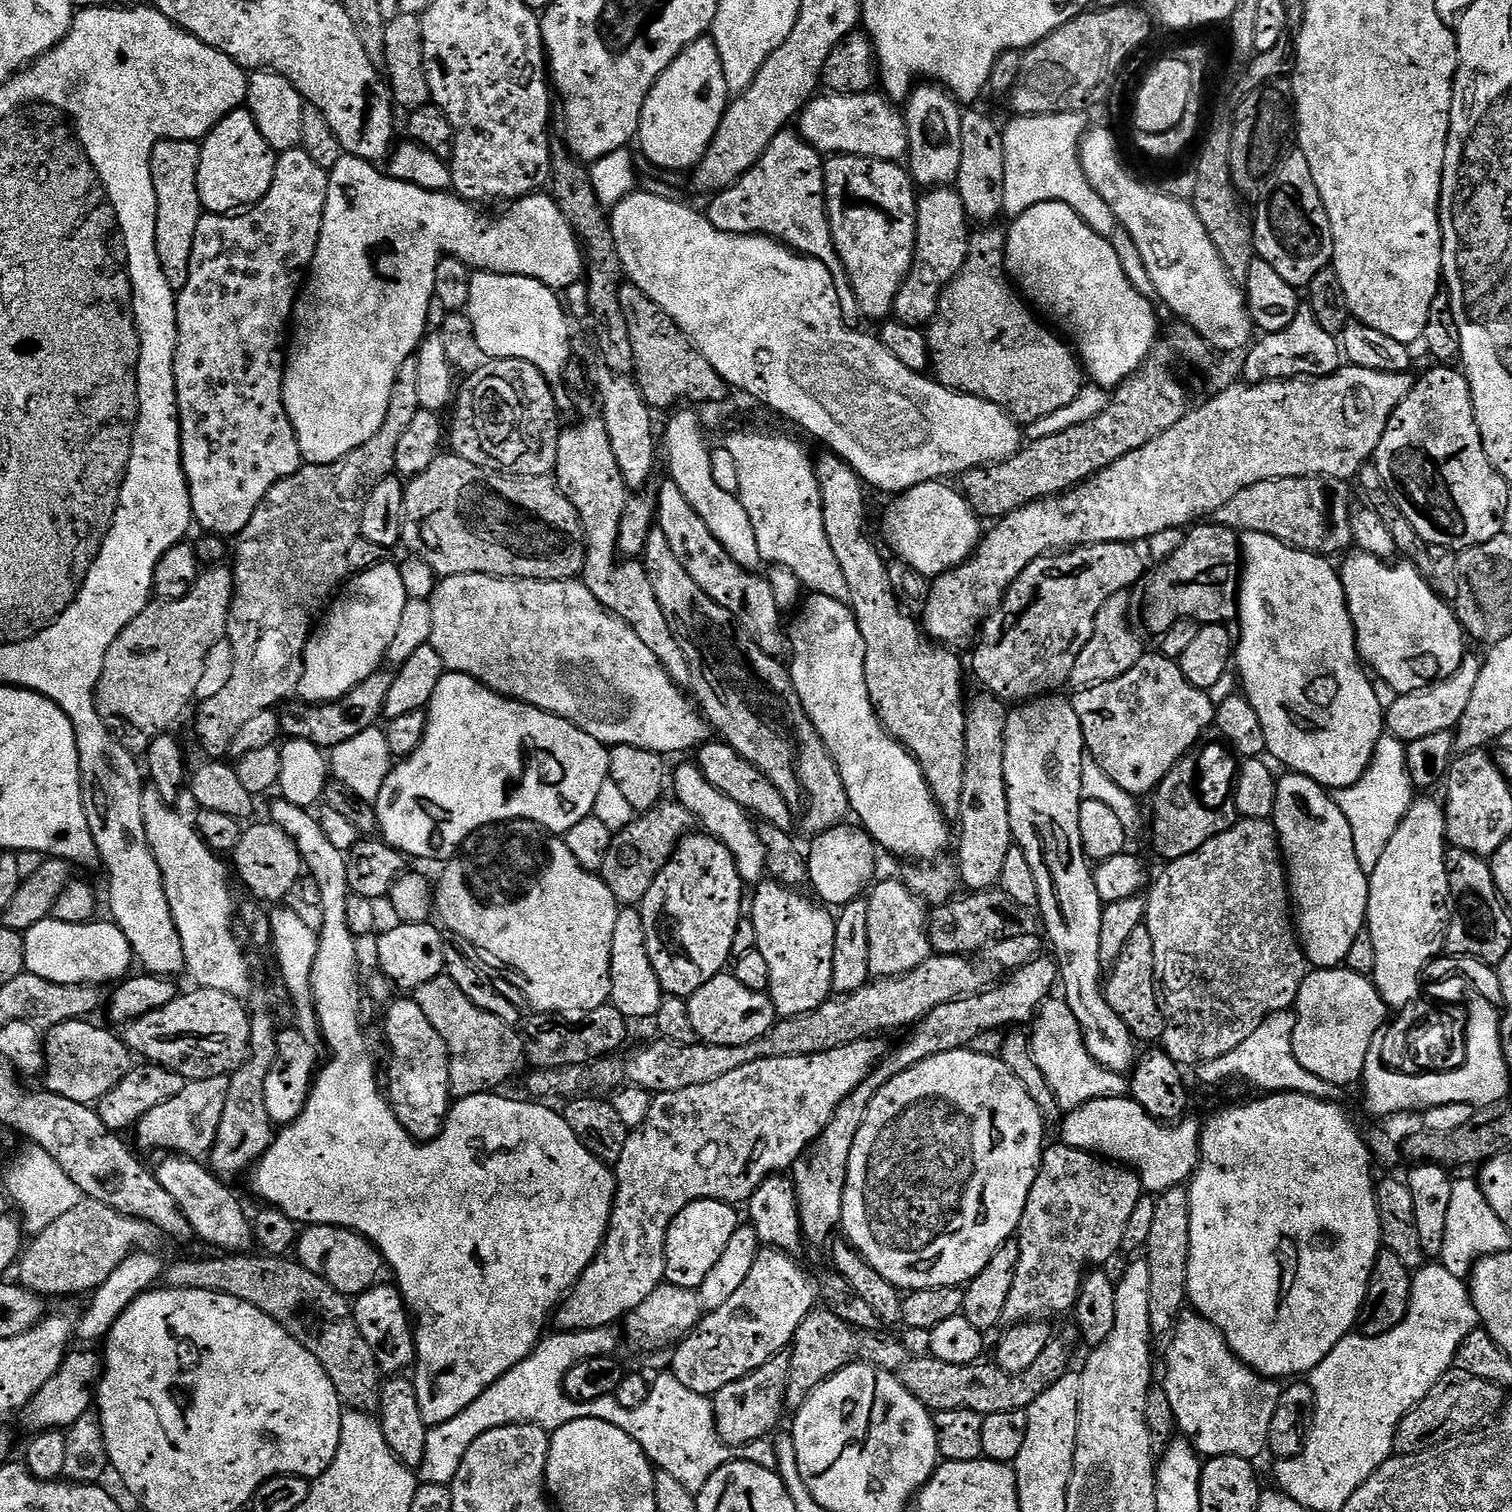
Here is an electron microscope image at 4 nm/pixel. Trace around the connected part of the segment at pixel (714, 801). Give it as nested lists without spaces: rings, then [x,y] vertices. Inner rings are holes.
[[[699,763],[680,764],[670,776],[670,788],[674,793],[676,803],[686,806],[697,825],[700,824],[707,835],[715,837],[722,842],[732,854],[734,862],[738,866],[738,872],[745,885],[755,886],[765,879],[768,863],[766,862],[766,846],[762,846],[762,838],[756,833],[757,825],[753,817],[745,808],[738,806],[734,798],[726,798],[718,786],[712,786],[706,780],[706,774],[702,774]]]

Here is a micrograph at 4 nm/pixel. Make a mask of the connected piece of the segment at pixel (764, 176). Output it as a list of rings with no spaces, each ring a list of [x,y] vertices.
[[[785,130],[779,132],[770,142],[766,154],[758,158],[758,162],[749,170],[741,180],[731,184],[722,192],[717,192],[706,207],[706,215],[710,223],[718,230],[729,232],[735,236],[770,236],[787,244],[793,252],[802,256],[813,256],[816,260],[822,260],[830,270],[836,287],[835,299],[838,301],[840,313],[844,315],[844,322],[849,326],[859,325],[862,317],[858,298],[854,298],[854,286],[850,286],[850,278],[846,274],[846,266],[842,266],[842,258],[836,253],[832,227],[828,221],[828,207],[824,201],[824,160],[821,153],[800,137],[799,131]]]

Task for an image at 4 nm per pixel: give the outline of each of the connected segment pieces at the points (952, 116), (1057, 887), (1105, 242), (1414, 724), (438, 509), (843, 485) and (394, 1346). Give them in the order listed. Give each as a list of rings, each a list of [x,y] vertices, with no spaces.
[[[920,82],[912,89],[903,109],[908,124],[906,168],[917,185],[952,186],[956,183],[958,166],[962,166],[962,108],[947,88],[935,82]]]
[[[1067,695],[1037,696],[1009,711],[1004,773],[1010,806],[1010,830],[1015,847],[1026,854],[1026,862],[1030,862],[1030,870],[1034,870],[1034,878],[1038,882],[1038,916],[1056,951],[1054,959],[1058,965],[1058,980],[1062,988],[1064,984],[1062,999],[1081,1024],[1090,1055],[1102,1067],[1128,1074],[1138,1059],[1137,1045],[1126,1022],[1110,1010],[1104,997],[1098,958],[1104,905],[1100,903],[1094,886],[1093,865],[1082,846],[1082,830],[1078,830],[1078,810],[1084,795],[1084,755],[1082,722],[1078,722],[1078,714]]]
[[[1062,202],[1030,206],[1030,210],[1009,224],[1012,225],[1006,228],[1004,267],[1013,285],[1041,317],[1049,316],[1053,320],[1051,323],[1071,341],[1087,379],[1095,387],[1105,390],[1119,388],[1153,355],[1155,348],[1152,347],[1156,340],[1158,344],[1158,332],[1156,336],[1156,312],[1152,309],[1152,302],[1133,286],[1130,278],[1126,278],[1126,270],[1122,270],[1122,262],[1118,262],[1111,239],[1099,236]]]
[[[1465,655],[1453,676],[1438,680],[1417,692],[1406,692],[1400,695],[1398,702],[1386,710],[1387,735],[1405,742],[1427,738],[1429,734],[1452,732],[1459,724],[1462,714],[1466,714],[1466,705],[1470,702],[1470,694],[1474,694],[1474,686],[1478,682],[1481,657]]]
[[[441,454],[436,457],[430,470],[411,477],[407,481],[404,489],[404,538],[402,544],[405,549],[409,548],[408,552],[413,557],[428,563],[440,578],[458,574],[486,574],[487,576],[503,576],[517,580],[574,580],[583,573],[588,539],[584,537],[584,527],[582,518],[578,518],[578,510],[574,510],[570,498],[566,498],[566,494],[562,494],[562,490],[556,485],[555,475],[510,476],[482,466],[474,466],[474,462],[466,462],[466,458],[455,454]]]
[[[824,454],[820,461],[815,461],[814,467],[822,494],[822,520],[826,526],[826,538],[834,549],[834,558],[838,558],[838,566],[842,566],[842,575],[850,590],[847,603],[856,616],[858,630],[862,630],[862,642],[866,642],[866,690],[872,699],[876,717],[880,719],[883,728],[920,764],[932,797],[945,817],[959,817],[968,721],[966,696],[964,700],[965,665],[964,668],[960,665],[951,647],[929,638],[923,627],[917,621],[915,624],[908,617],[911,615],[896,601],[890,586],[885,553],[880,553],[875,542],[868,537],[868,504],[864,501],[866,485],[859,474],[841,456],[835,454]]]
[[[377,1282],[370,1290],[363,1292],[361,1296],[355,1297],[354,1311],[358,1324],[358,1330],[362,1332],[362,1337],[366,1338],[367,1345],[374,1352],[374,1358],[377,1359],[381,1373],[384,1374],[404,1374],[404,1372],[413,1367],[416,1362],[416,1341],[414,1339],[414,1324],[410,1319],[408,1306],[405,1304],[400,1289],[395,1283]]]

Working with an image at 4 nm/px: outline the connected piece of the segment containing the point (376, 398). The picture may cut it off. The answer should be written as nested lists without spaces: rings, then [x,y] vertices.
[[[344,155],[328,172],[328,193],[326,194],[326,210],[320,231],[320,241],[312,259],[312,267],[306,273],[306,283],[300,289],[296,298],[296,307],[292,309],[290,321],[290,343],[286,349],[286,363],[284,366],[284,405],[288,411],[290,422],[296,431],[298,446],[304,464],[329,464],[338,462],[346,454],[358,450],[386,422],[386,412],[390,410],[390,398],[394,390],[394,382],[407,360],[413,359],[414,353],[419,349],[421,340],[429,331],[428,311],[430,302],[436,294],[434,274],[438,270],[438,262],[445,256],[453,256],[473,270],[497,272],[503,276],[525,276],[531,280],[542,282],[547,288],[561,290],[568,288],[576,279],[583,277],[586,272],[586,256],[576,239],[574,230],[566,222],[562,210],[558,210],[556,201],[548,194],[533,194],[522,196],[519,200],[509,203],[508,208],[495,220],[484,212],[479,212],[475,203],[462,199],[451,191],[431,192],[422,190],[404,180],[396,180],[388,175],[387,171],[380,172],[371,160],[363,160],[357,156]]]

